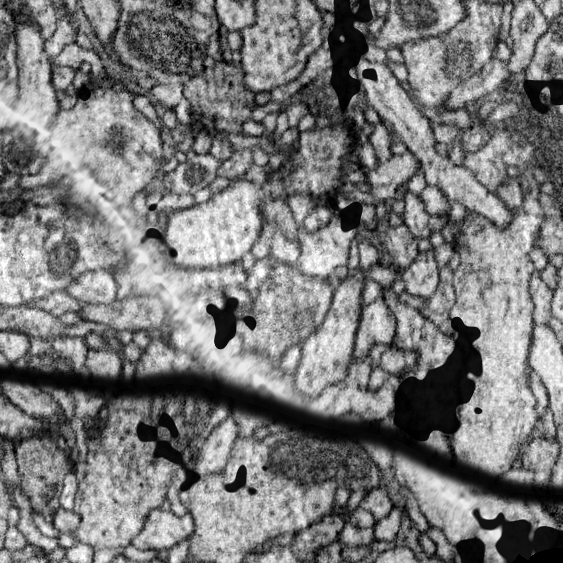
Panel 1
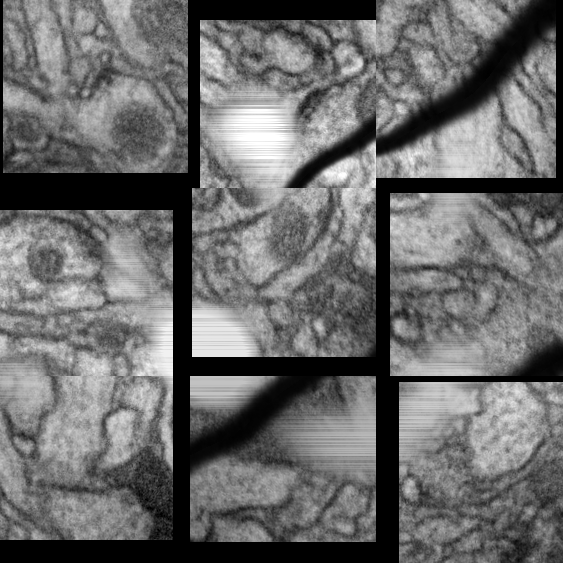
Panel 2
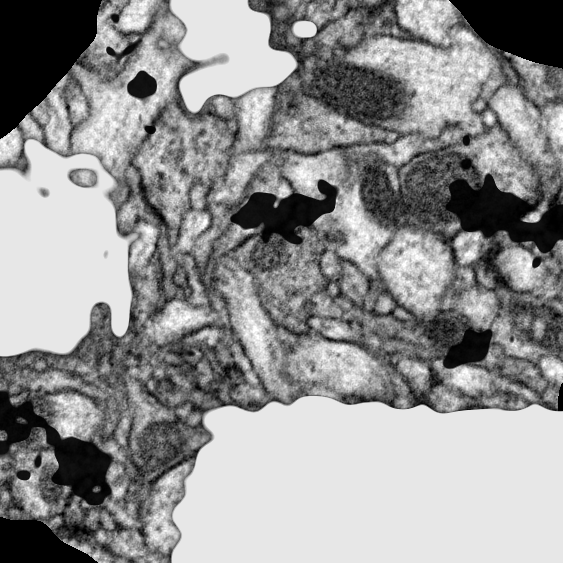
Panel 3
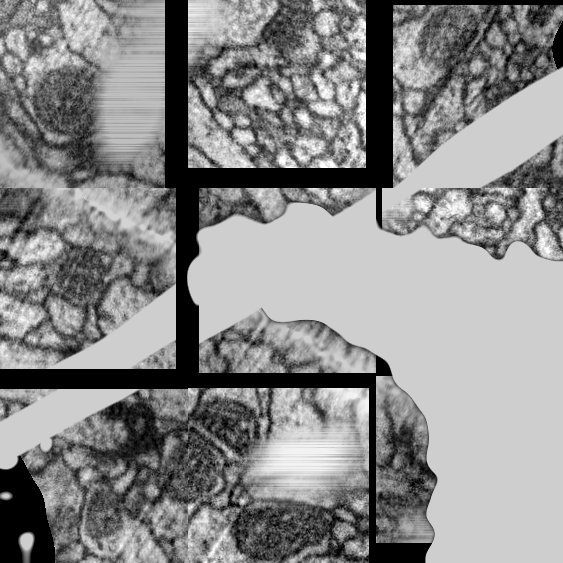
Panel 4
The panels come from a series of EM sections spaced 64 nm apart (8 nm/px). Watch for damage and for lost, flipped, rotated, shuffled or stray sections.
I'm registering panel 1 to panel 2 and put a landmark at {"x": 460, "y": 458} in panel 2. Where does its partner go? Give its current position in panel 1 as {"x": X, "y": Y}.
{"x": 233, "y": 76}

